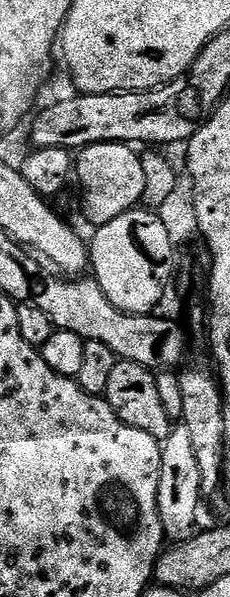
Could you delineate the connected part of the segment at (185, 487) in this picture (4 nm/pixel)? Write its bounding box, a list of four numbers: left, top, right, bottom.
[159,423,202,542]

